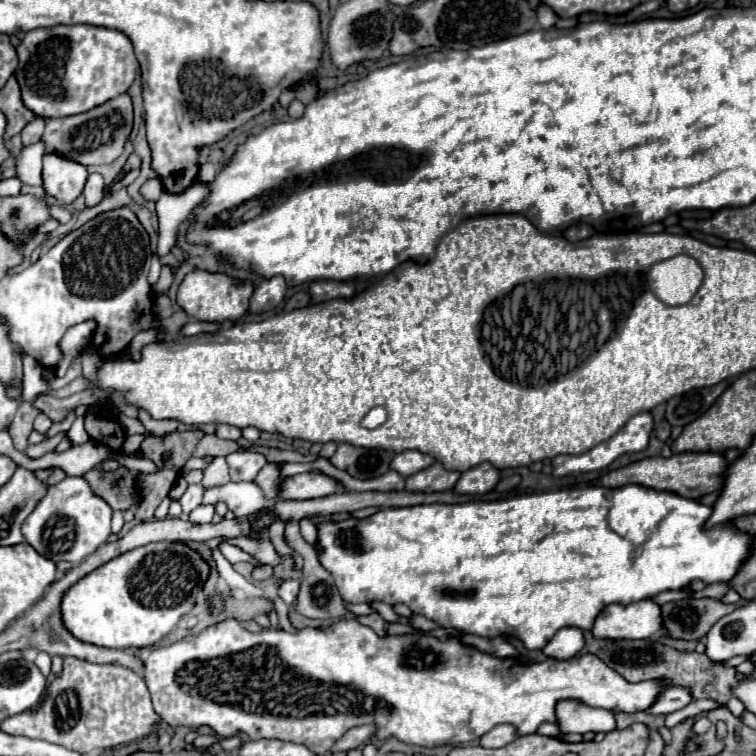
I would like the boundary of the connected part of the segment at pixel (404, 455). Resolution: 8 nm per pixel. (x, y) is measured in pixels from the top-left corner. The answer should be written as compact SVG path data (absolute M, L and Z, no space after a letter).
M405 450L405 452L399 452L393 462L391 462L391 468L395 472L399 472L401 476L413 476L415 472L423 470L423 468L429 468L431 464L435 462L433 456L429 454L423 454L419 450Z

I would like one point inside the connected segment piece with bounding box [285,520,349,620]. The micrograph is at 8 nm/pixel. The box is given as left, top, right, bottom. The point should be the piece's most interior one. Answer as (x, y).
(319, 598)

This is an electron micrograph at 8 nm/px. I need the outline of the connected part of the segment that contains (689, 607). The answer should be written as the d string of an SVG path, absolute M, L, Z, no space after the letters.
M687 598L687 600L681 600L685 604L675 604L675 602L669 602L663 608L663 628L667 632L667 636L671 638L679 638L679 640L701 640L707 636L709 628L725 614L733 612L737 606L743 604L743 600L739 600L737 604L723 604L719 600L713 600L713 598Z

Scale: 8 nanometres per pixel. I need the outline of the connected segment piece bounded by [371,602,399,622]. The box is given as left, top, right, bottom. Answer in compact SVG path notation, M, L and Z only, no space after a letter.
M373 602L371 606L373 606L373 608L377 608L377 612L383 616L383 620L387 620L387 622L399 622L399 614L397 614L389 604Z

